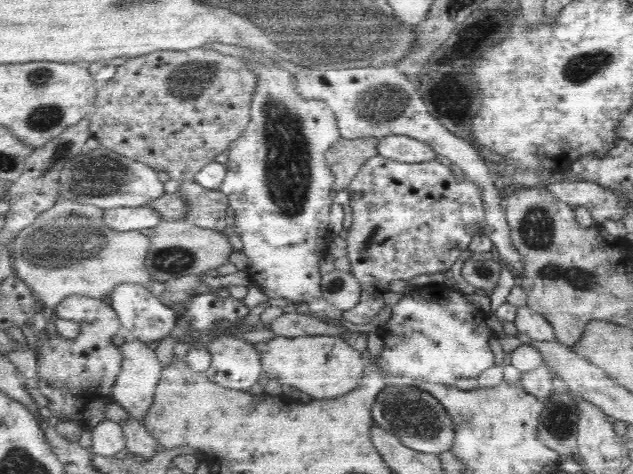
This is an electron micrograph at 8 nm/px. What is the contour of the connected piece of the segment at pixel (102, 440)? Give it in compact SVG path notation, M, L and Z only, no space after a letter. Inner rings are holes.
M107 419L99 422L92 430L92 444L90 450L100 456L114 456L120 450L127 448L125 432L122 427Z

